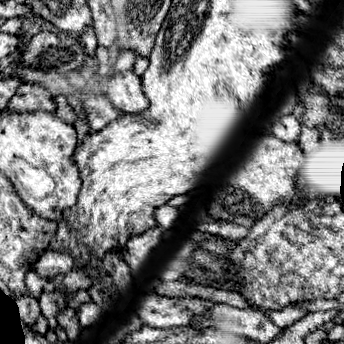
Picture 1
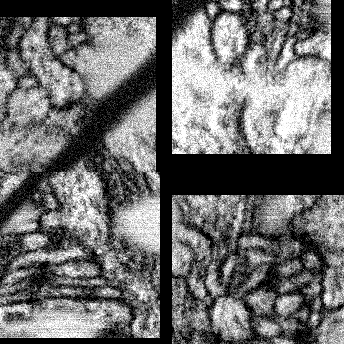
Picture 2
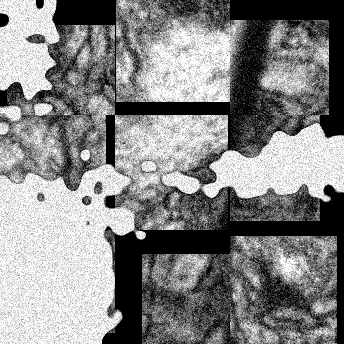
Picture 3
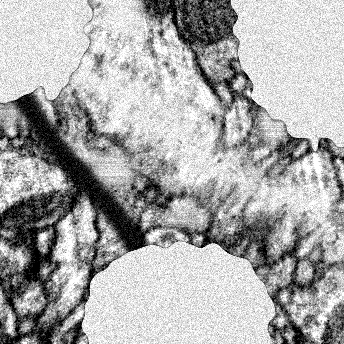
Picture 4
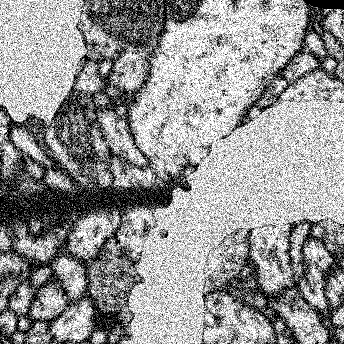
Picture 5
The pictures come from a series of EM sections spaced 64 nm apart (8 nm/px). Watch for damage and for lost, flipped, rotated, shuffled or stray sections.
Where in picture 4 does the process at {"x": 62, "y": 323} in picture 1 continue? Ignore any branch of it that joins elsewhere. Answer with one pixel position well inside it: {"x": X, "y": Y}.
{"x": 304, "y": 247}

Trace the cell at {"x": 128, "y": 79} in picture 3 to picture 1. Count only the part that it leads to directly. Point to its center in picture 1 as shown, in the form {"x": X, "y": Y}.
{"x": 125, "y": 92}

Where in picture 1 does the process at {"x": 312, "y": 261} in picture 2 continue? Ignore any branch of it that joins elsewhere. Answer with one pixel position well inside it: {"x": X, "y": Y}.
{"x": 33, "y": 283}

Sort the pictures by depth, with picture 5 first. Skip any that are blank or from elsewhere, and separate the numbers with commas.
5, 4, 3, 2, 1

